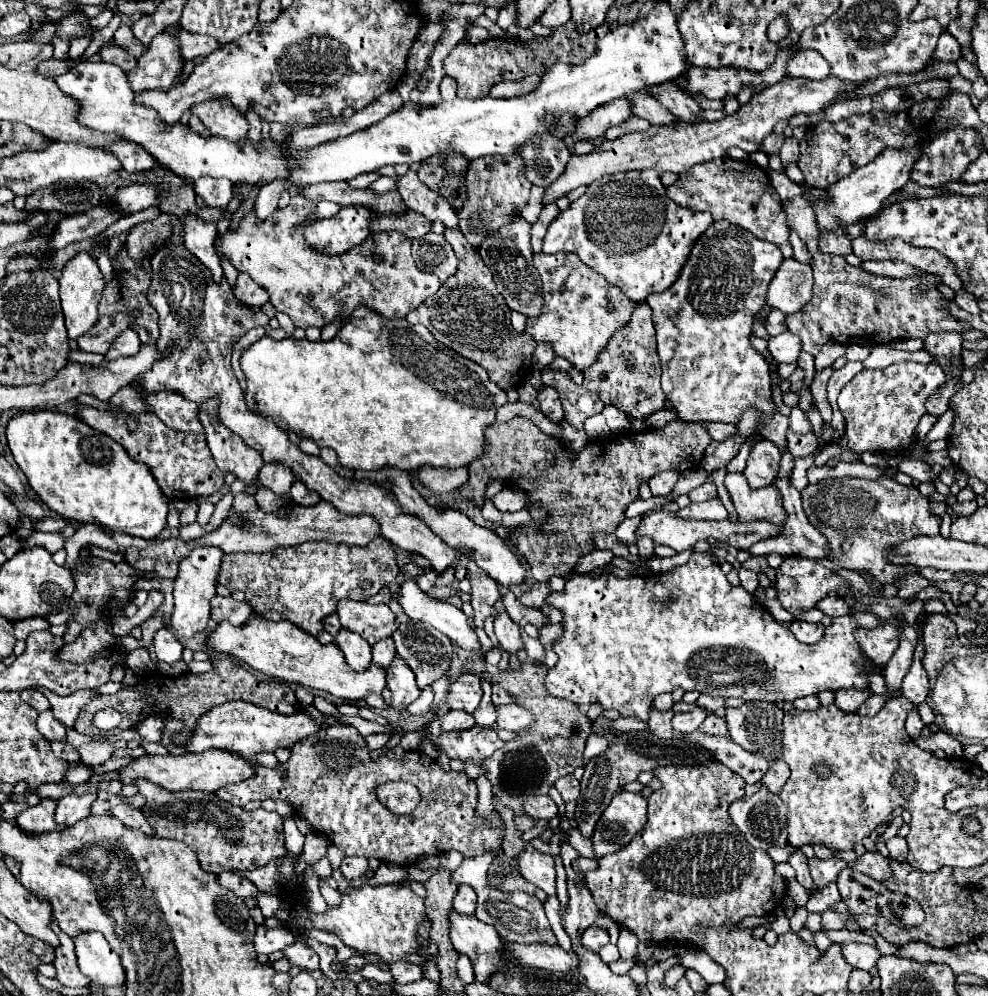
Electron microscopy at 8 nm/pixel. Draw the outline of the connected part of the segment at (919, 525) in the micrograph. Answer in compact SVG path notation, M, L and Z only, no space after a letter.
M826 478L818 484L808 484L804 488L804 512L814 528L818 528L826 540L830 542L830 550L834 552L834 564L838 568L864 570L870 572L882 584L894 584L898 574L906 574L906 568L898 568L886 562L886 548L910 540L916 534L938 534L940 516L930 512L930 500L918 492L914 486L902 486L890 478L882 480L864 480L864 478Z

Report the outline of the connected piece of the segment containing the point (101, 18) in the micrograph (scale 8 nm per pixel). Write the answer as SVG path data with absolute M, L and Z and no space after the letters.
M104 8L98 16L88 18L88 24L90 24L90 28L92 28L92 30L100 30L100 28L104 28L104 26L110 22L110 18L112 18L112 16L114 16L114 10Z

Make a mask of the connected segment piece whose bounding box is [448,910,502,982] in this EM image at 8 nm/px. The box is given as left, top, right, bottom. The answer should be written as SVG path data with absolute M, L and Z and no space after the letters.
M456 910L450 912L450 942L456 952L466 954L474 966L476 980L488 980L494 972L494 964L498 964L498 946L502 942L494 928L480 922L474 914L460 914Z

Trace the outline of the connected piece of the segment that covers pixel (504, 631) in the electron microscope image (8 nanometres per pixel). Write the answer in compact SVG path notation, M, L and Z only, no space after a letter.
M500 612L494 620L494 634L500 642L500 646L506 652L518 652L520 648L524 648L522 644L522 636L520 636L520 626L516 622L512 622L512 618L506 612Z

